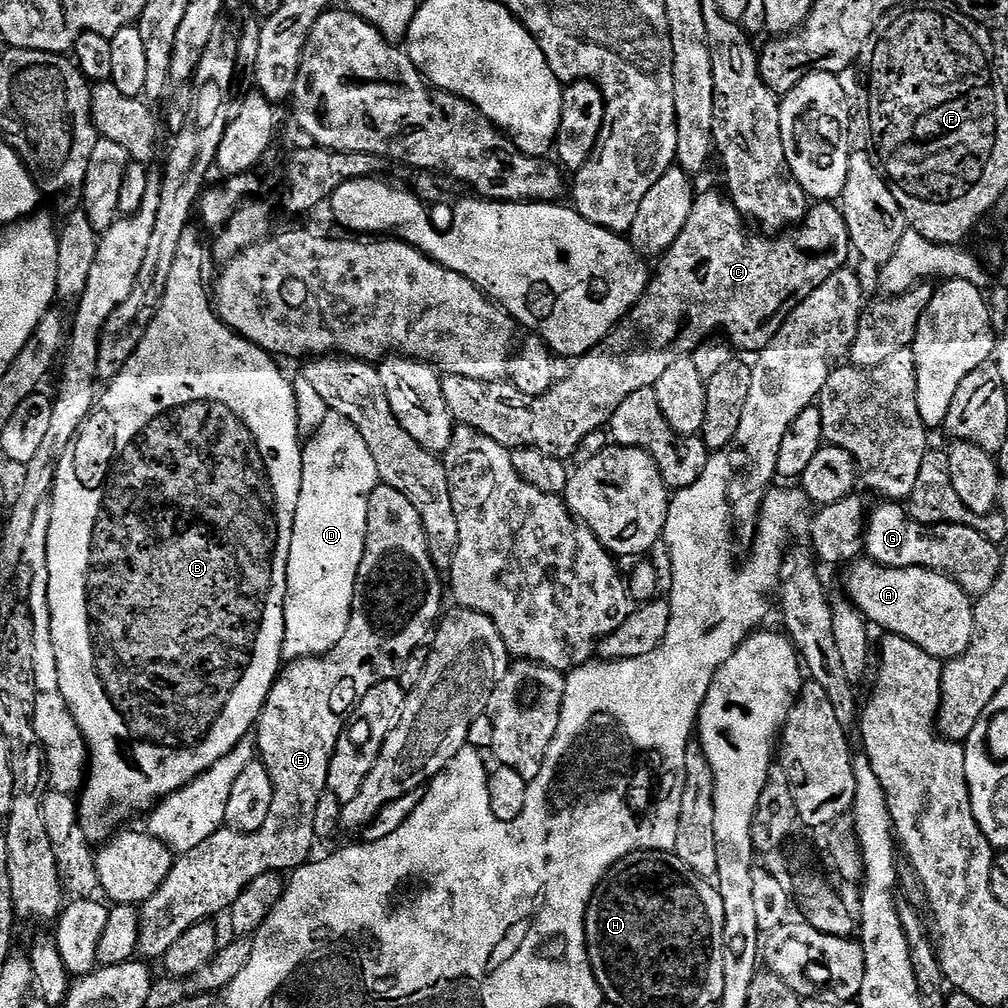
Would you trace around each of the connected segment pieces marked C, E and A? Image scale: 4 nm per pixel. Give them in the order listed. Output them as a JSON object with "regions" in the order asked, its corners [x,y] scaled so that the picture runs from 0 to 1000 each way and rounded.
{"regions":[[[[698,190],[694,194],[693,191],[688,197],[685,216],[681,216],[677,232],[673,232],[669,244],[665,244],[659,251],[654,259],[655,267],[652,270],[650,267],[635,299],[595,342],[568,360],[571,362],[561,377],[560,374],[553,376],[540,393],[523,393],[508,387],[505,388],[503,397],[492,386],[495,384],[491,380],[457,373],[440,373],[438,391],[449,418],[453,422],[482,431],[482,435],[494,438],[499,444],[533,444],[538,446],[538,450],[563,457],[570,453],[581,431],[596,428],[606,418],[609,407],[613,407],[613,403],[617,403],[625,391],[630,391],[632,387],[650,385],[653,375],[657,375],[657,371],[661,371],[669,359],[686,354],[687,348],[698,337],[717,330],[727,346],[734,348],[735,345],[738,349],[752,351],[762,344],[772,327],[776,327],[780,315],[784,315],[788,307],[800,300],[800,296],[804,296],[804,292],[808,292],[808,288],[812,288],[812,284],[815,284],[823,272],[842,261],[843,243],[836,209],[825,200],[807,201],[792,224],[769,236],[758,232],[745,234],[738,225],[738,215],[721,193]]],[[[380,478],[374,480],[365,499],[365,521],[363,522],[361,553],[357,559],[355,573],[353,574],[347,617],[345,618],[345,624],[339,633],[339,637],[335,637],[335,641],[331,641],[321,651],[313,651],[305,655],[293,655],[287,658],[287,663],[285,660],[279,666],[278,670],[274,672],[274,678],[271,679],[268,688],[258,705],[258,712],[254,716],[252,738],[256,743],[256,754],[257,757],[264,760],[264,764],[268,768],[268,776],[272,780],[272,796],[268,796],[268,812],[264,812],[264,815],[260,815],[260,819],[254,825],[233,825],[232,822],[223,819],[218,824],[213,825],[208,831],[204,831],[204,835],[200,839],[182,846],[172,856],[171,863],[165,871],[165,875],[161,875],[161,879],[138,902],[139,930],[137,931],[137,944],[144,953],[158,953],[165,946],[165,942],[169,942],[169,938],[173,938],[173,935],[177,935],[177,931],[181,931],[181,927],[185,927],[185,923],[188,923],[188,919],[192,919],[201,913],[210,913],[214,911],[217,905],[225,906],[229,902],[231,895],[236,891],[236,887],[240,887],[240,883],[244,883],[244,879],[248,879],[248,875],[252,875],[252,871],[256,871],[265,865],[286,867],[295,861],[299,861],[300,858],[307,856],[308,850],[311,848],[311,846],[309,847],[310,840],[315,837],[315,832],[312,825],[312,808],[314,807],[316,793],[319,792],[321,786],[325,785],[327,756],[333,746],[335,732],[341,727],[349,707],[353,705],[353,701],[359,696],[359,692],[363,692],[363,688],[367,688],[367,685],[371,685],[371,681],[375,681],[375,677],[394,674],[398,665],[401,664],[401,658],[407,653],[407,649],[411,649],[411,645],[422,642],[423,636],[430,630],[431,624],[434,622],[435,616],[438,611],[437,602],[440,599],[440,591],[442,595],[442,583],[441,580],[440,583],[437,580],[436,570],[438,571],[438,568],[427,554],[425,531],[419,522],[419,514],[411,502],[411,498],[407,498],[407,494],[403,490],[391,486],[385,480]]],[[[860,554],[850,555],[840,567],[841,576],[837,579],[838,585],[841,586],[840,594],[853,606],[862,620],[869,622],[870,619],[871,622],[878,623],[878,628],[907,637],[907,641],[919,645],[919,649],[934,657],[947,655],[962,641],[966,622],[966,595],[941,571],[924,567],[921,563],[877,563]]]]}

